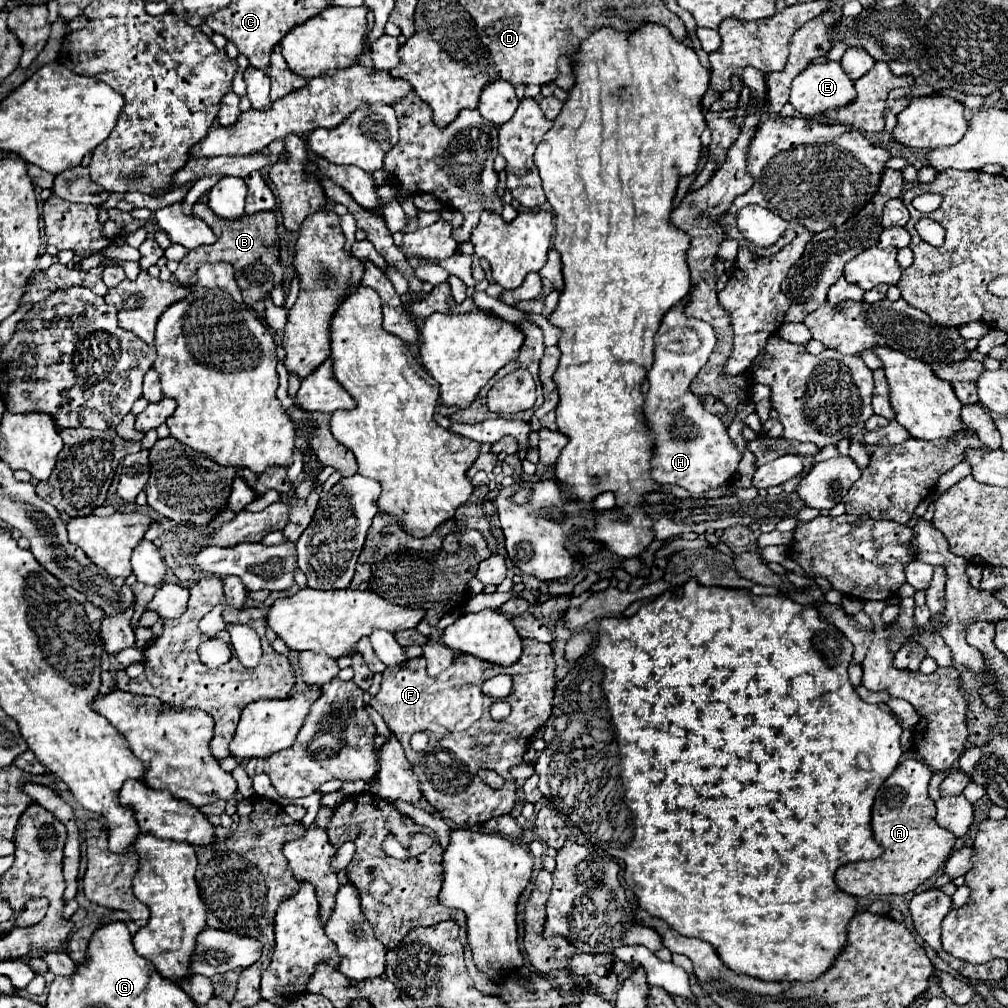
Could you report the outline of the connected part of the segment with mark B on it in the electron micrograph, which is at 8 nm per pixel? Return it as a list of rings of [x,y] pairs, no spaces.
[[[196,202],[192,212],[194,212],[194,216],[198,216],[210,224],[210,228],[214,230],[218,240],[212,246],[200,246],[196,250],[190,250],[180,260],[178,270],[174,272],[174,276],[180,284],[186,284],[186,286],[196,284],[196,270],[206,262],[228,262],[234,266],[236,282],[238,282],[238,286],[242,290],[242,298],[248,306],[252,306],[258,300],[264,300],[272,292],[272,288],[278,288],[284,284],[284,272],[282,272],[282,264],[278,260],[278,248],[276,248],[278,222],[276,222],[274,212],[256,212],[252,216],[242,216],[242,220],[234,220],[234,222],[218,220],[218,216],[214,216],[214,212],[210,212],[208,204],[204,204],[204,202]]]

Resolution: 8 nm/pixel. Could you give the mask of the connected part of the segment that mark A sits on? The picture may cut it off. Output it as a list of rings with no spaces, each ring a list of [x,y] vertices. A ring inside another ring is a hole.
[[[914,758],[898,764],[896,772],[882,784],[872,808],[872,830],[876,842],[884,848],[880,858],[870,862],[852,862],[836,872],[840,890],[852,896],[878,900],[888,894],[908,894],[932,878],[950,858],[956,836],[940,828],[934,820],[934,802],[928,796],[932,770]]]

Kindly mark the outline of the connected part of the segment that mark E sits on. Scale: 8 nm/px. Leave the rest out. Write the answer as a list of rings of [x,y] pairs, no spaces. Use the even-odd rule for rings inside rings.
[[[826,62],[826,64],[810,64],[802,74],[798,74],[792,82],[790,90],[790,104],[796,108],[798,116],[812,118],[816,114],[824,114],[826,110],[838,110],[846,104],[856,100],[854,82],[844,74],[840,62]]]

